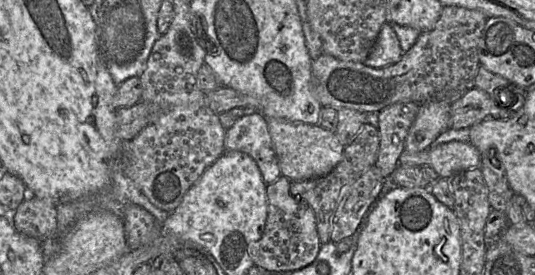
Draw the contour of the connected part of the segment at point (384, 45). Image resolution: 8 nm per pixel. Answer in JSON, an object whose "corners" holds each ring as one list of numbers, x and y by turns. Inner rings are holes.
{"corners":[[386,22,381,27,364,64,373,68,381,68,396,63,402,55,399,40,390,23]]}

